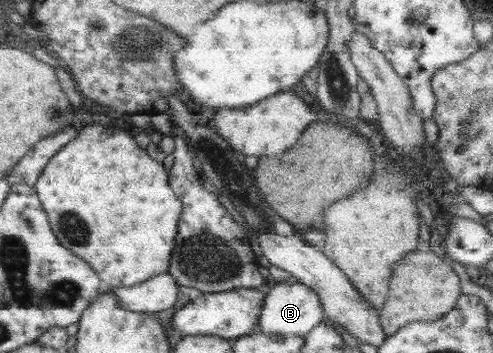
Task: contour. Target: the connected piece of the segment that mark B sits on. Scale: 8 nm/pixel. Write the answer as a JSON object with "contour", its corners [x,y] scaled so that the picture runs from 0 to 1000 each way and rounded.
{"contour":[[[606,796],[598,805],[562,802],[540,836],[525,941],[544,952],[619,955],[657,912],[659,898],[649,836],[633,813]]]}

